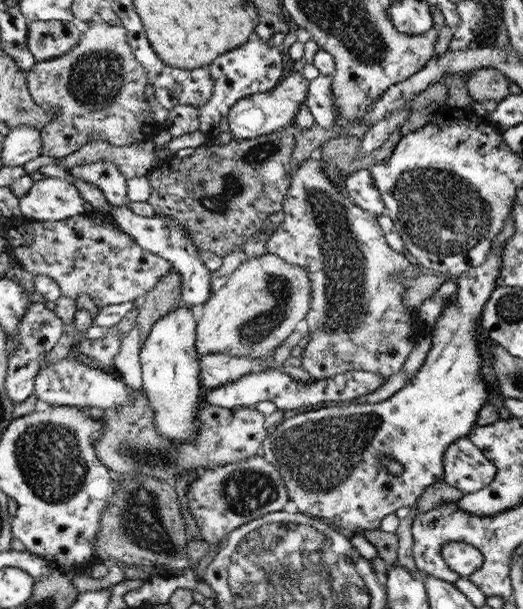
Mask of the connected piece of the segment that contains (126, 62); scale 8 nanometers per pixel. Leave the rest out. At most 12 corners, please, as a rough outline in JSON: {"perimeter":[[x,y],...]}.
{"perimeter":[[100,19],[26,73],[41,156],[158,130],[127,29]]}

